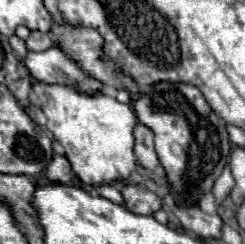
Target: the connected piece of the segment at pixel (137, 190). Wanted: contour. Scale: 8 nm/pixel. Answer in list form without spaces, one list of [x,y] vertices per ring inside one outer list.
[[[126,184],[122,190],[122,196],[124,196],[124,206],[130,208],[130,212],[154,214],[162,208],[162,200],[158,194],[136,184]]]

